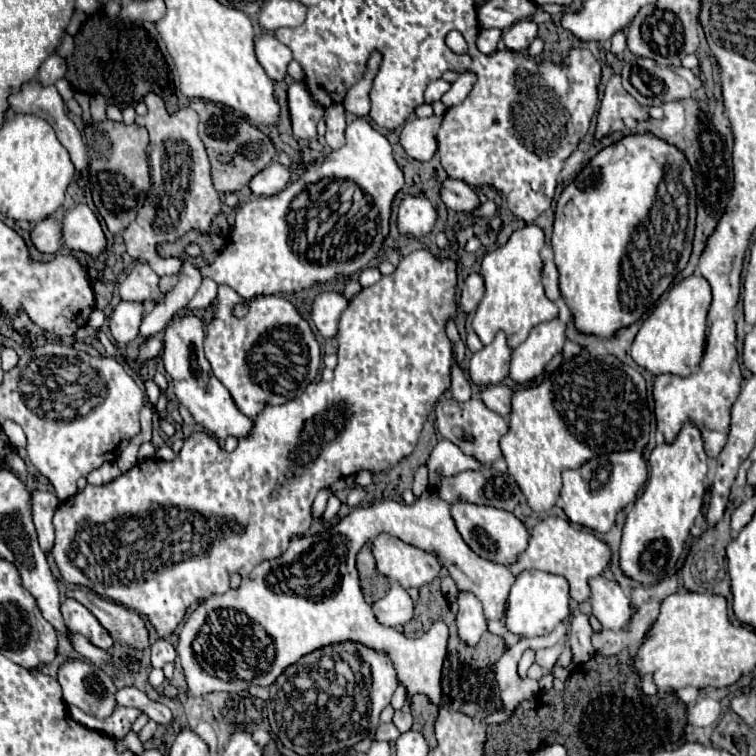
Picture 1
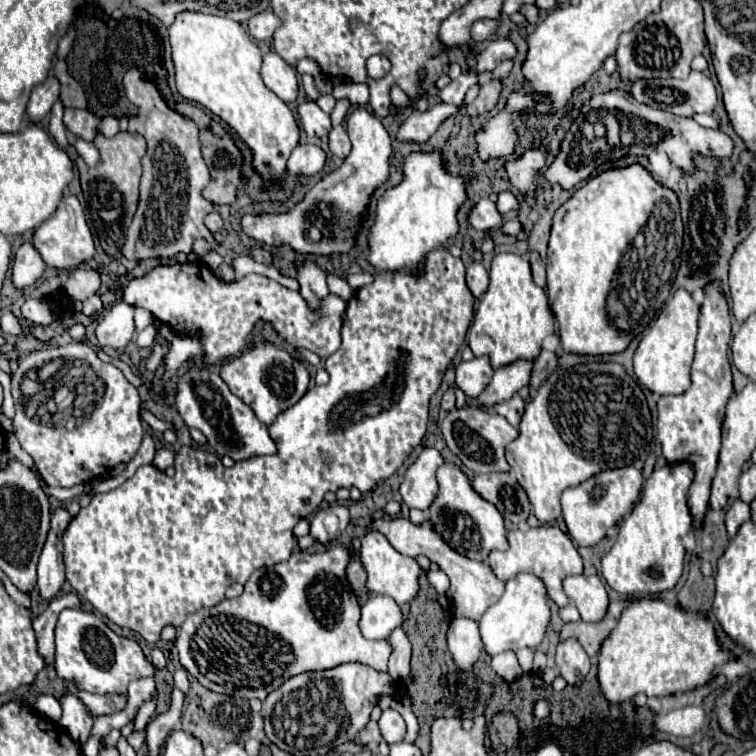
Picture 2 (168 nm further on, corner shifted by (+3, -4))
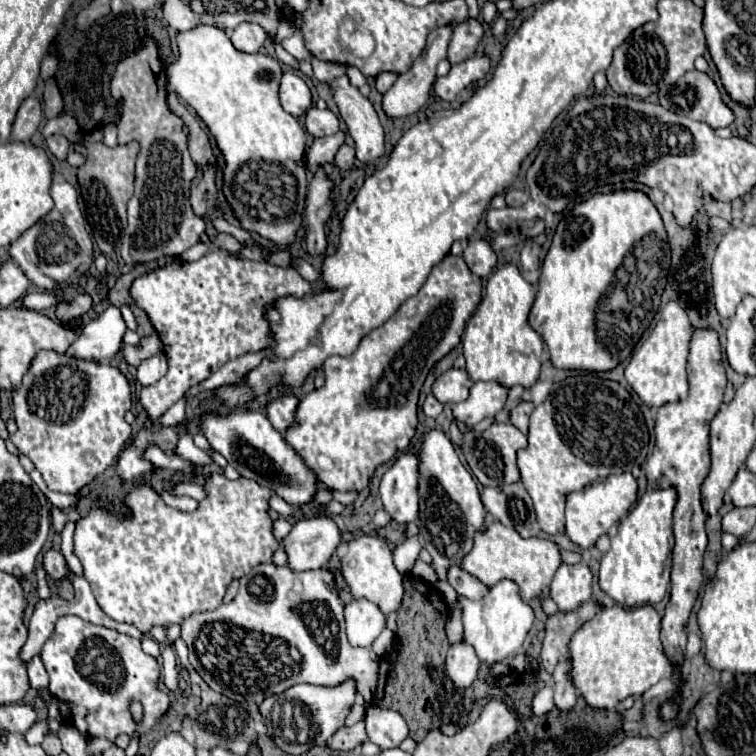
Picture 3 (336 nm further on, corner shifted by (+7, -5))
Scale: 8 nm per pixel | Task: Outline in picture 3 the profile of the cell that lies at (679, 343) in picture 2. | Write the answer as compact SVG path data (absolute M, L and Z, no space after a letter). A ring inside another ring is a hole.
M671 300L659 312L659 322L653 328L651 336L641 344L641 348L631 356L631 362L625 368L625 378L637 396L647 406L661 406L665 402L677 402L687 398L687 354L689 354L689 340L693 334L693 326L685 308Z

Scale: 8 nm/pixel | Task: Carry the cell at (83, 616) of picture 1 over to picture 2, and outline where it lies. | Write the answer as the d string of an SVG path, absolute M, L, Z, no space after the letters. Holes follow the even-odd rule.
M63 609L55 627L55 671L77 689L91 693L125 695L133 679L153 677L155 667L133 639L113 633L99 617L81 609Z

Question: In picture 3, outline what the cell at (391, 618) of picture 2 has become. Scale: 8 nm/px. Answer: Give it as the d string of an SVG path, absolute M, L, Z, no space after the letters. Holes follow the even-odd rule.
M351 600L345 606L347 638L351 646L371 646L385 628L385 614L369 600Z

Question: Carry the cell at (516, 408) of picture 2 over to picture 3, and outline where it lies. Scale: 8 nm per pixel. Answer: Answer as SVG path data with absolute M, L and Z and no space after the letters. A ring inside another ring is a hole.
M521 402L519 406L515 406L509 416L511 416L511 424L515 428L519 428L523 434L527 434L527 422L529 422L529 414L533 412L533 404L531 402Z

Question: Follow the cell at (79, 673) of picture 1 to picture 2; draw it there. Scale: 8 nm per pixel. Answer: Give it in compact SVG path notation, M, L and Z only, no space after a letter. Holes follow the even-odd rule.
M63 695L61 697L61 707L63 707L63 715L59 719L59 725L65 727L67 733L83 747L87 737L89 737L93 717L89 715L85 705L75 695Z

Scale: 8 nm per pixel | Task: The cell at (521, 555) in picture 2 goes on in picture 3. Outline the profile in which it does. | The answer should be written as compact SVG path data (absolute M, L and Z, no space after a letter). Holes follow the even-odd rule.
M499 522L487 526L487 530L475 536L473 550L461 562L463 570L471 572L471 576L479 578L483 584L493 586L503 578L511 578L519 584L519 594L523 600L541 598L549 592L551 578L555 570L561 566L561 550L553 540L547 538L521 538L515 528L507 528Z

